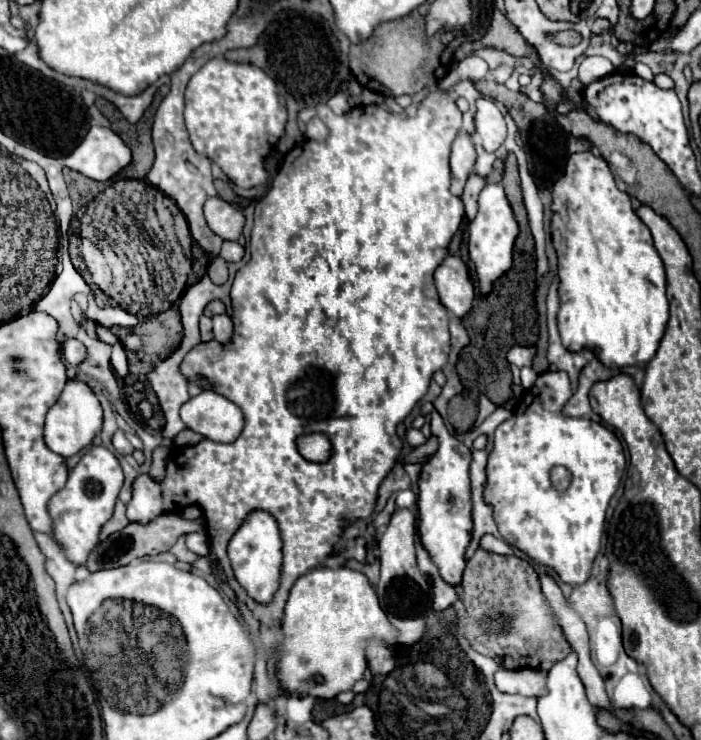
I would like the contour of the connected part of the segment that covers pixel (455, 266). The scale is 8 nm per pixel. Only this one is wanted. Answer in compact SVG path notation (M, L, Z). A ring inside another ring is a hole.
M448 256L434 274L440 304L454 316L462 318L474 300L472 276L458 256Z

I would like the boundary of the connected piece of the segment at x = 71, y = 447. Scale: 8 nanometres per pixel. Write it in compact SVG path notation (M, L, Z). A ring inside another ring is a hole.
M76 378L66 384L66 388L62 390L56 404L48 410L46 424L44 424L44 440L52 452L68 458L68 456L78 454L82 448L90 446L92 438L100 432L100 428L102 428L100 402L94 396L92 388L82 378Z

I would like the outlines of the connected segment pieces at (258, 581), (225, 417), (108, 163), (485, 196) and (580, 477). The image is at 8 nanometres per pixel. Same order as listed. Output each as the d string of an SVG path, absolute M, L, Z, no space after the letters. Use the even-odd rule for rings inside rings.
M252 512L232 536L228 556L238 582L248 590L248 594L258 602L270 602L274 592L278 590L278 576L282 566L282 540L276 520L266 512Z
M202 390L190 398L182 406L180 416L190 430L214 442L234 442L244 428L240 406L214 390Z
M94 126L88 130L82 144L64 158L64 166L92 178L106 182L118 174L132 160L130 148L110 128Z
M486 184L478 200L478 216L468 226L468 254L474 262L474 272L482 296L488 296L494 282L502 278L512 266L512 248L518 236L518 222L504 194L502 184Z
M544 372L536 378L534 386L524 394L512 418L496 428L492 450L488 454L488 478L482 496L484 502L492 506L498 532L510 546L528 554L536 564L552 568L562 582L578 586L590 578L594 558L600 550L606 508L622 480L626 462L620 440L608 428L592 420L570 418L562 414L562 408L570 400L570 396L572 388L564 372ZM554 466L564 466L572 474L572 482L564 492L552 488L550 470Z

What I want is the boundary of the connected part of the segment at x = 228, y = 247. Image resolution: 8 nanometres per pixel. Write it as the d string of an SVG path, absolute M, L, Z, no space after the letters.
M224 242L220 256L222 256L226 262L240 262L242 256L244 256L244 248L242 248L238 242Z

